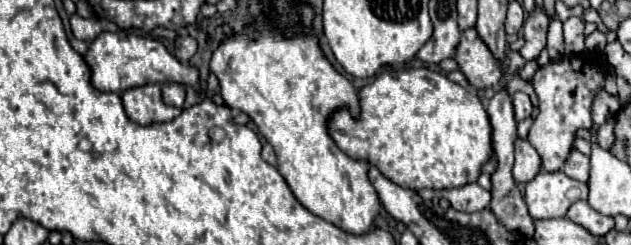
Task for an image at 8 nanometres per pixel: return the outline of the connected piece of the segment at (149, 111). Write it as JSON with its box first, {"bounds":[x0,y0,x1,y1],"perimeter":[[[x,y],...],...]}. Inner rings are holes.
{"bounds":[122,84,182,126],"perimeter":[[[158,84],[130,88],[130,90],[122,92],[122,102],[124,102],[124,110],[130,116],[130,120],[138,122],[140,126],[170,122],[182,112],[180,108],[166,106],[162,102]]]}

